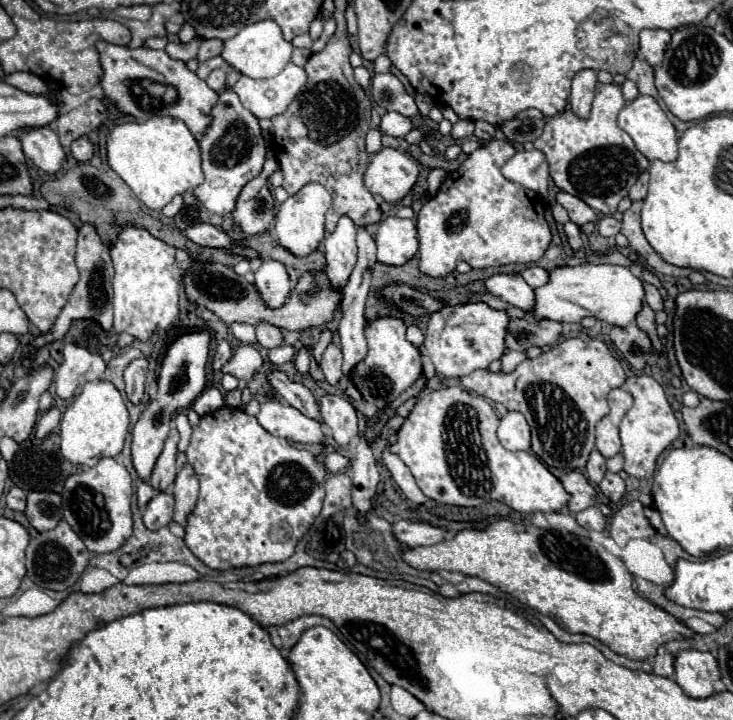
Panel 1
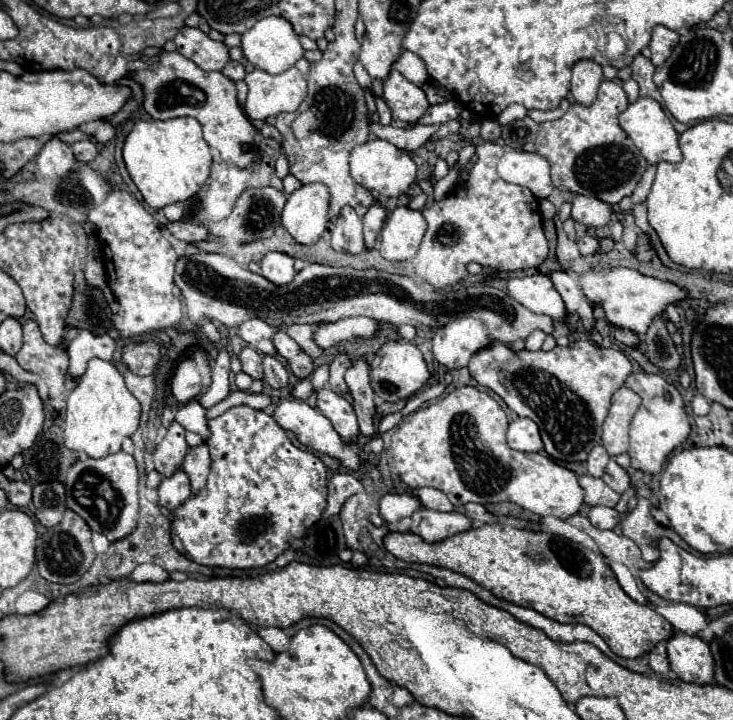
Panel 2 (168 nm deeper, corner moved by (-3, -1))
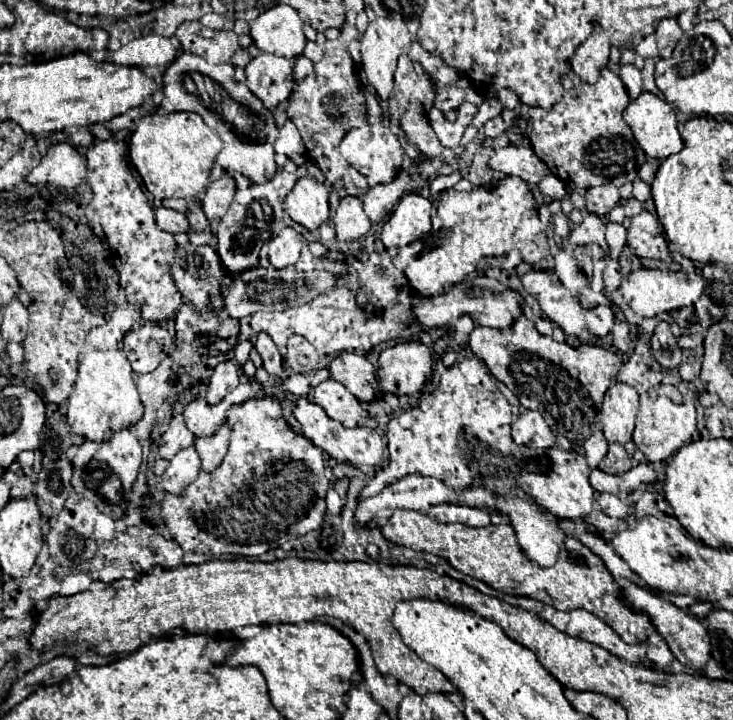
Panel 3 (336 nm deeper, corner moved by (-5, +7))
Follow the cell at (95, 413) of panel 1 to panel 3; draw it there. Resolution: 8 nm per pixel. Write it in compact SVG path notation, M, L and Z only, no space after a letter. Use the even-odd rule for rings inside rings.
M89 348L81 352L79 374L75 390L67 402L67 428L91 440L109 438L109 434L121 426L133 424L143 414L143 404L133 380L129 360L119 348Z

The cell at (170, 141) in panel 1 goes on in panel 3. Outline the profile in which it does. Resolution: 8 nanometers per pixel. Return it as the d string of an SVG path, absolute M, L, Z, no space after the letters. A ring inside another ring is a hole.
M193 112L148 114L135 122L135 130L128 144L131 163L139 170L147 190L155 200L189 198L203 190L209 180L215 156L223 144L219 134L209 128L201 116Z

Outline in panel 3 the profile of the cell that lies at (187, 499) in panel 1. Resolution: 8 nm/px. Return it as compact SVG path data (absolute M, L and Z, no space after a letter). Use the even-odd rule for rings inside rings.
M223 424L215 434L195 438L193 446L199 452L203 470L213 470L213 468L217 468L221 464L221 460L223 460L223 456L227 452L227 446L229 446L229 432L231 432L229 424Z

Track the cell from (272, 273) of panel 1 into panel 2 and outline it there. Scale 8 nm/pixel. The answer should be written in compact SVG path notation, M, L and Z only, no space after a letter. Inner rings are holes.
M269 252L261 260L261 276L273 282L275 286L285 286L293 280L295 270L293 270L293 258L281 252Z

